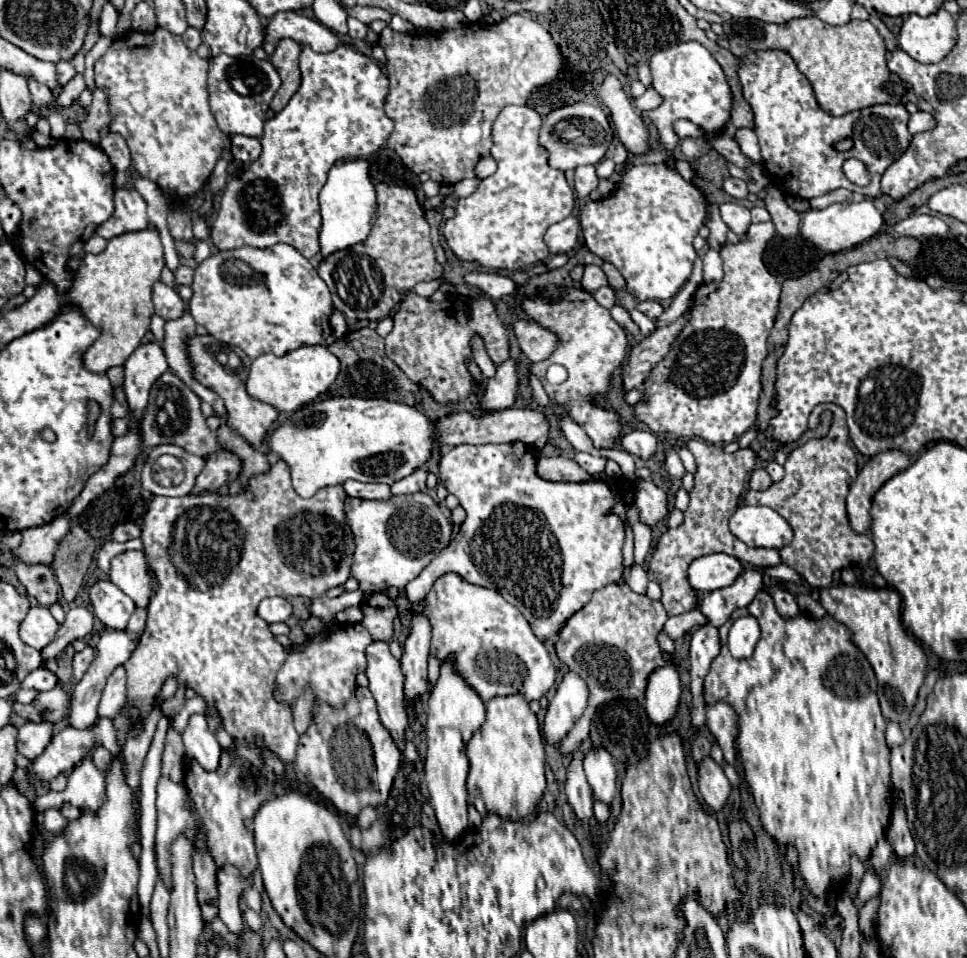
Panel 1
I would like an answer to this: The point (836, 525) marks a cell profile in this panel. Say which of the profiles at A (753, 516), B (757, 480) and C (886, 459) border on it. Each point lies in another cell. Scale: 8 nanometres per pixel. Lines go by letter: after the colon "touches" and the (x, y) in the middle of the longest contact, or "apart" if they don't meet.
A: touches (775, 512)
B: touches (760, 489)
C: touches (846, 509)

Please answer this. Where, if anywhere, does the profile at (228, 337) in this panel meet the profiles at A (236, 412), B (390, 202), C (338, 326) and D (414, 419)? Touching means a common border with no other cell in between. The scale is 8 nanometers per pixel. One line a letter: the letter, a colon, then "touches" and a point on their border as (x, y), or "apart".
A: touches (231, 345)
B: touches (326, 285)
C: touches (329, 322)
D: apart

